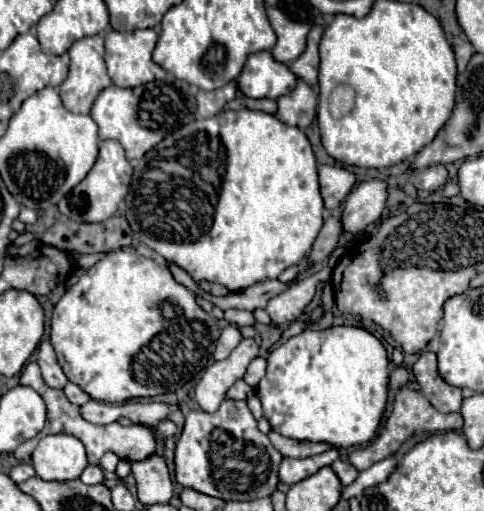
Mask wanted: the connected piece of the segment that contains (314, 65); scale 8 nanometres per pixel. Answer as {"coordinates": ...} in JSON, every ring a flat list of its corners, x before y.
{"coordinates":[[313,26,309,36,307,36,305,52,289,64,291,72,297,78,305,80,309,86,317,86,317,74,319,74,319,52,317,52,317,48,319,48,319,42,321,42,321,34,323,34,323,28]]}

